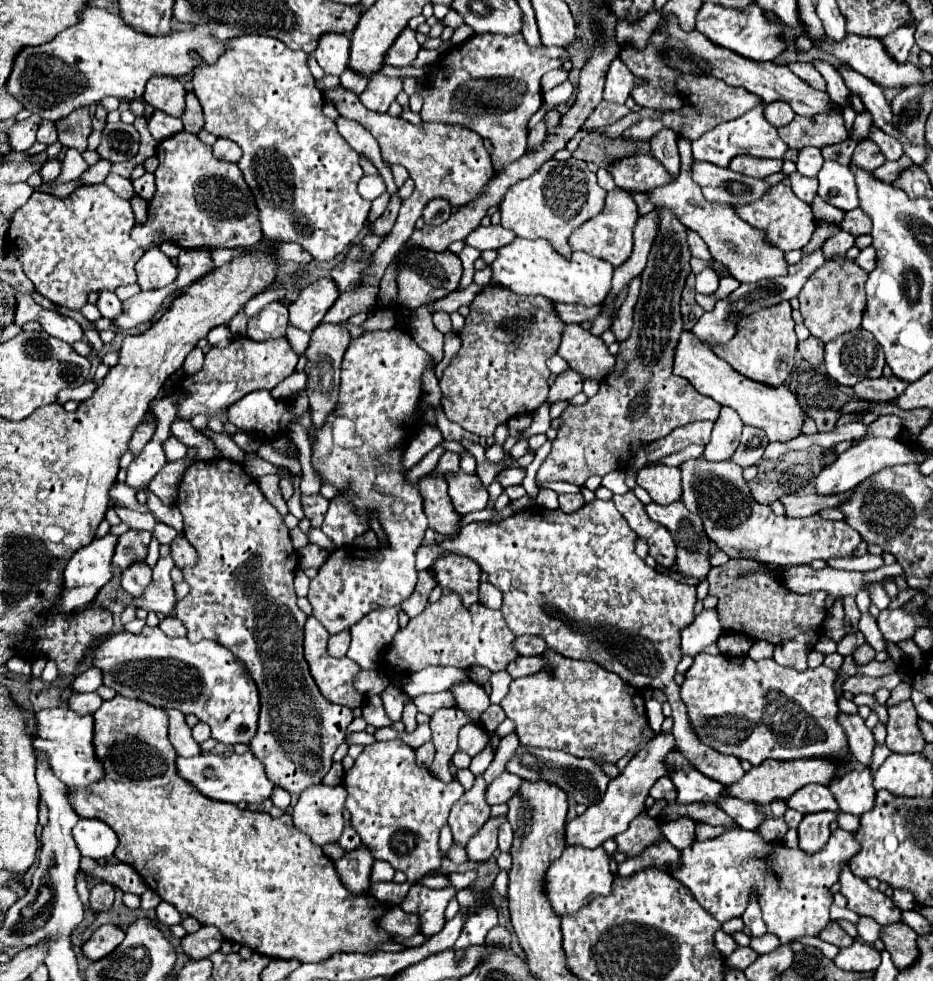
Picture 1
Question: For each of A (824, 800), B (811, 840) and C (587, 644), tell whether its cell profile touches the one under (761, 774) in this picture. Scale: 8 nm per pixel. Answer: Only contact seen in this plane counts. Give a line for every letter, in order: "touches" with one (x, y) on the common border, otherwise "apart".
A: touches (805, 785)
B: apart
C: touches (735, 782)

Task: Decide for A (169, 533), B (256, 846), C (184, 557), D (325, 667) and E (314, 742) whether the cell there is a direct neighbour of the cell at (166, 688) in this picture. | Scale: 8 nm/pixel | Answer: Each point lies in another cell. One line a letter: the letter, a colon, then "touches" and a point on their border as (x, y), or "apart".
A: apart
B: touches (141, 700)
C: apart
D: apart
E: touches (245, 668)

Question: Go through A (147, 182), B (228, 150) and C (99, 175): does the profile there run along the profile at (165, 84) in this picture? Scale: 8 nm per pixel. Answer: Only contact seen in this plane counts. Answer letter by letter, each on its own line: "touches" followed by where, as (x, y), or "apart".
A: apart
B: apart
C: apart

